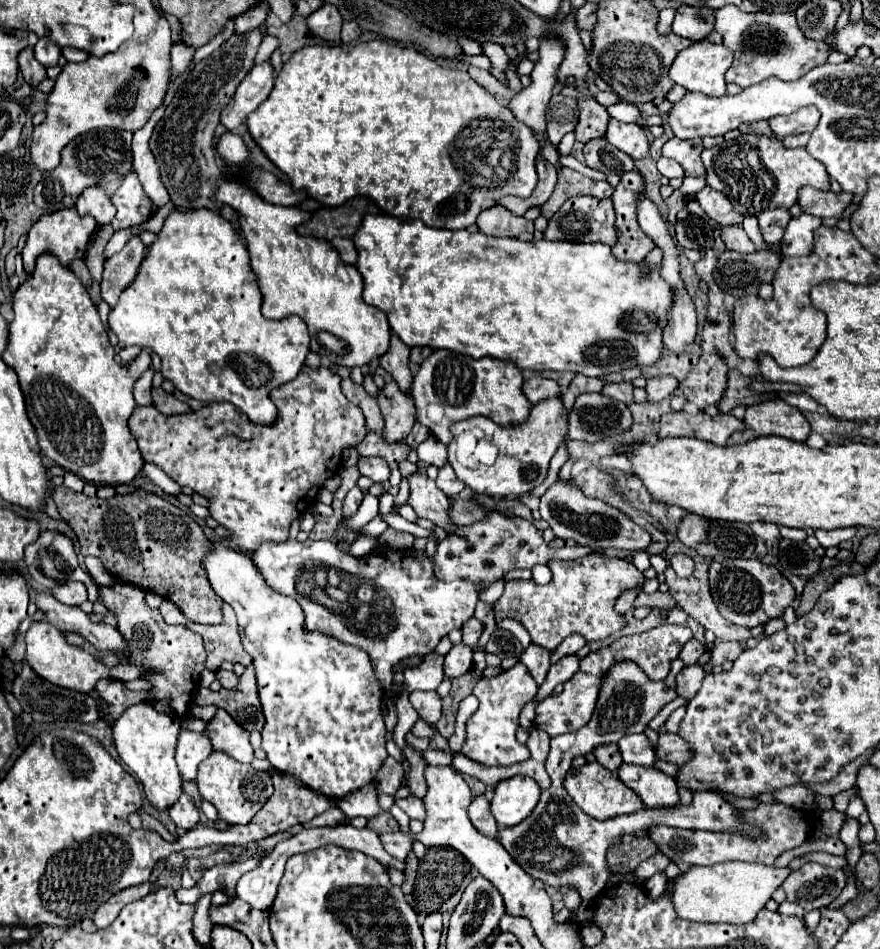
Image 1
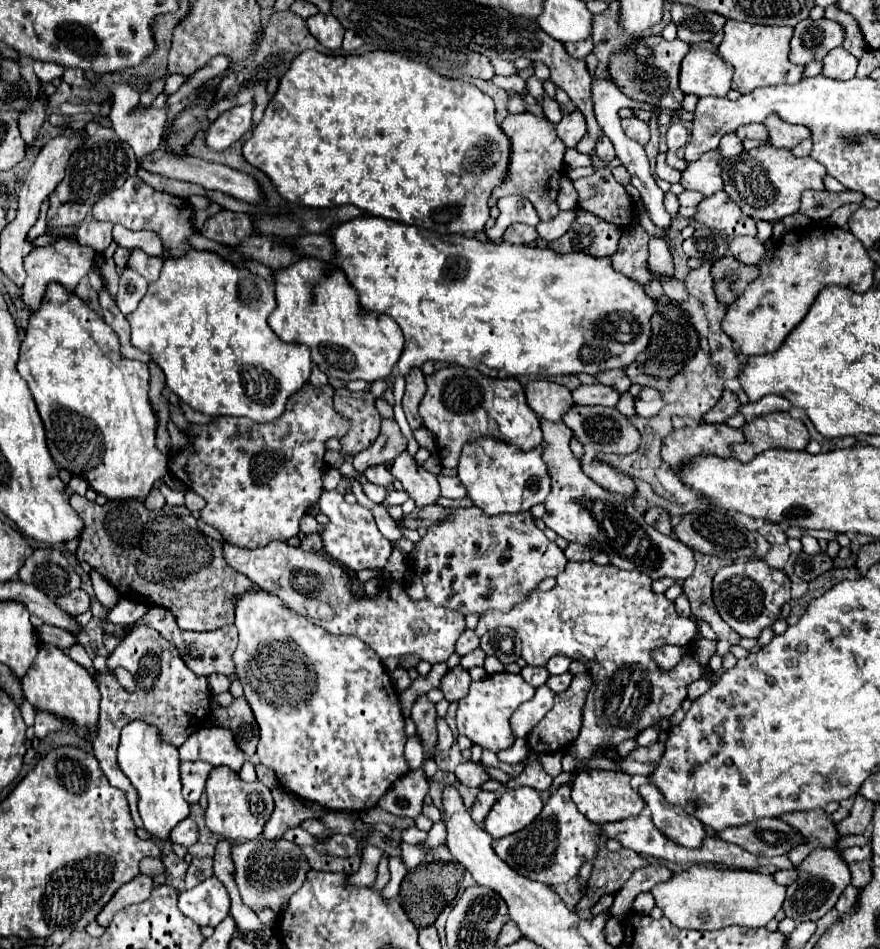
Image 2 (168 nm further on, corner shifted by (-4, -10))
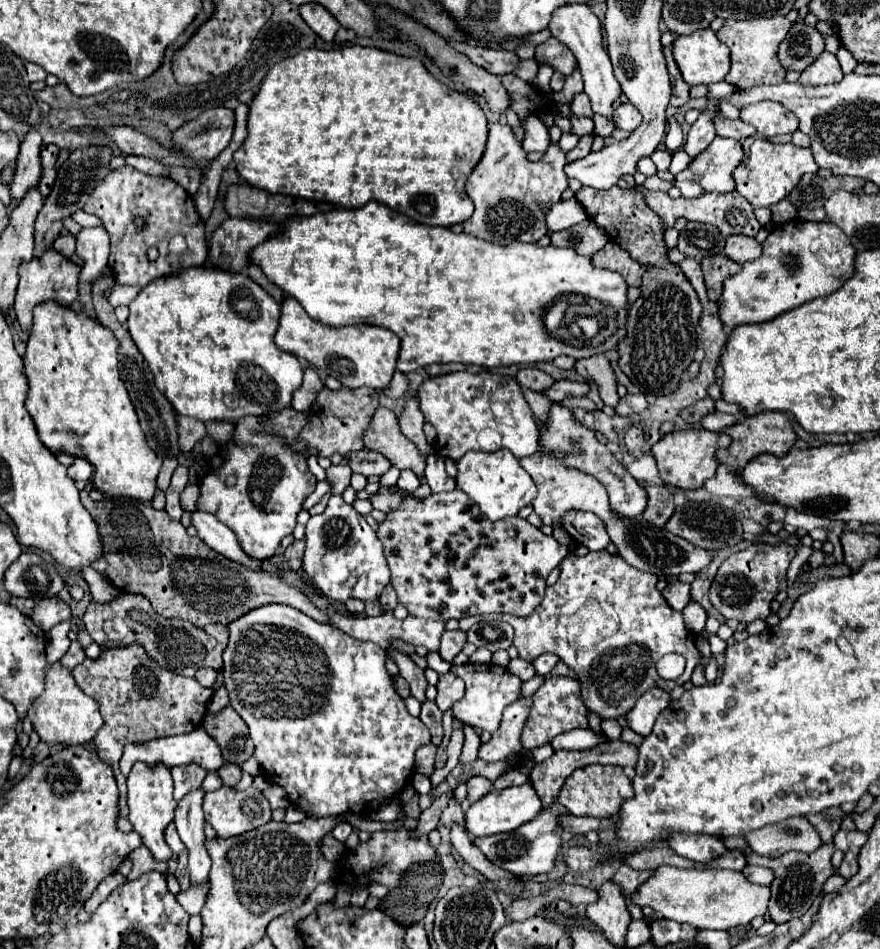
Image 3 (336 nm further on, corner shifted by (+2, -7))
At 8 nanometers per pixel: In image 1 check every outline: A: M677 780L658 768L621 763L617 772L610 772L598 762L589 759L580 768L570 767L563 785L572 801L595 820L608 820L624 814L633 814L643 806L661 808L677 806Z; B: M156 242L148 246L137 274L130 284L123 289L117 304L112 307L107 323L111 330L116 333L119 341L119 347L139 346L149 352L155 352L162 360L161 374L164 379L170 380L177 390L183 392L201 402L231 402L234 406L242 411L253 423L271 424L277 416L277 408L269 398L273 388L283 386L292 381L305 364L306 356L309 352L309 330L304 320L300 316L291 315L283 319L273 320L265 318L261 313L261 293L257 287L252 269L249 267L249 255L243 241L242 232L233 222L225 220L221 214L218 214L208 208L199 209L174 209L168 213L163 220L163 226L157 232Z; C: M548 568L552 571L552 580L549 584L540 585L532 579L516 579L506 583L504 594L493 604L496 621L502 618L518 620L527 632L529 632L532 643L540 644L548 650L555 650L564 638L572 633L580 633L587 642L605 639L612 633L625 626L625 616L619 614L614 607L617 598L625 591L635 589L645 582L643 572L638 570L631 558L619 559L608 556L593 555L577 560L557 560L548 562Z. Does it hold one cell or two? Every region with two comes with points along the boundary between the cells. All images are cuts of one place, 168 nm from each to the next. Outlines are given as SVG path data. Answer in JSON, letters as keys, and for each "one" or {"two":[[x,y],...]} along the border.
{"A":{"two":[[616,773],[617,777],[645,805]]},"B":"one","C":"one"}

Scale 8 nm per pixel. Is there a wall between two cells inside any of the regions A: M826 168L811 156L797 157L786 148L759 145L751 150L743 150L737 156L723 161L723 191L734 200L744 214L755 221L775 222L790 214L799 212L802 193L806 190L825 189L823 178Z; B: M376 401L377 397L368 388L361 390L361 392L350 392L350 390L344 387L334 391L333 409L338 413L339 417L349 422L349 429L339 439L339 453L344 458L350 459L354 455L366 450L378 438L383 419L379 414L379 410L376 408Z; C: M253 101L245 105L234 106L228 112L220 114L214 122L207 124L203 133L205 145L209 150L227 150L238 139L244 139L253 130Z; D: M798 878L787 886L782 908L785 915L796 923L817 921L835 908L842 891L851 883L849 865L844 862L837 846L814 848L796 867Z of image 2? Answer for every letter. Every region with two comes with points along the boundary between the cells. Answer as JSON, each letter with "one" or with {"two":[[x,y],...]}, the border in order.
{"A":"one","B":"one","C":"one","D":"one"}

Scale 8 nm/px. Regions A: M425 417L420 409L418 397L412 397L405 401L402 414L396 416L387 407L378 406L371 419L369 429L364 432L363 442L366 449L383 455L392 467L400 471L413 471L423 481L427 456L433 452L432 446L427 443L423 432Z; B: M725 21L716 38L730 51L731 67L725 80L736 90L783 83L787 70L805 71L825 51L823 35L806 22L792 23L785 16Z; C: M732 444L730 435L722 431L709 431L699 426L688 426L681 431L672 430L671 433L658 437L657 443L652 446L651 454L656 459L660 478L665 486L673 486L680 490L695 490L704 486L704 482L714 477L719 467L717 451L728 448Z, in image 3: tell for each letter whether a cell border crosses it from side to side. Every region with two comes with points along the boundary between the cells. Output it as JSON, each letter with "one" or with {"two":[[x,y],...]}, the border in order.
{"A":{"two":[[399,416],[398,423],[401,432],[426,456]]},"B":{"two":[[793,23],[779,43],[777,50],[778,61],[787,69]]},"C":"one"}

